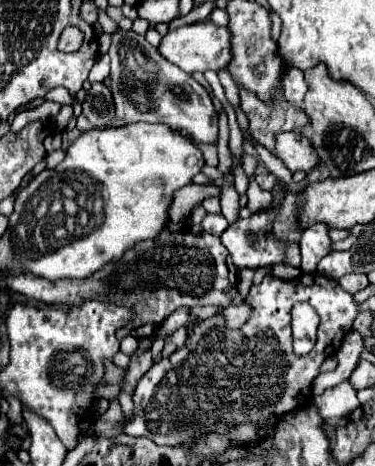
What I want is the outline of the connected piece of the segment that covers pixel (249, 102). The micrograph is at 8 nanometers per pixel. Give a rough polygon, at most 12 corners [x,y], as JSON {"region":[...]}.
{"region":[[241,93],[251,135],[269,151],[281,131],[309,127],[303,109],[285,101],[271,105]]}

